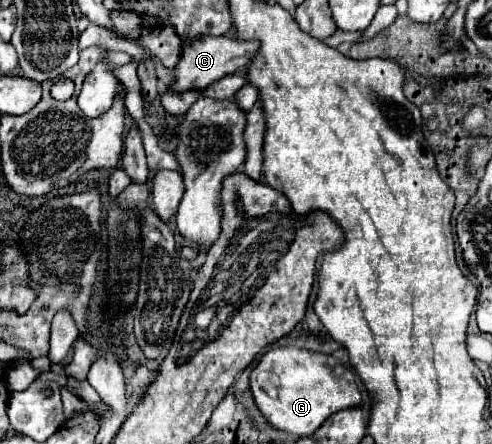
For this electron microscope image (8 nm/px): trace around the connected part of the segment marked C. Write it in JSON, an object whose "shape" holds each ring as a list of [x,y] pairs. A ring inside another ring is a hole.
{"shape":[[[208,36],[202,40],[194,40],[184,46],[184,52],[174,68],[176,80],[168,86],[168,90],[172,94],[182,94],[192,88],[206,88],[212,82],[216,82],[236,70],[244,70],[246,60],[254,58],[254,50],[258,50],[256,42],[238,42],[238,40],[226,38],[226,36]]]}

